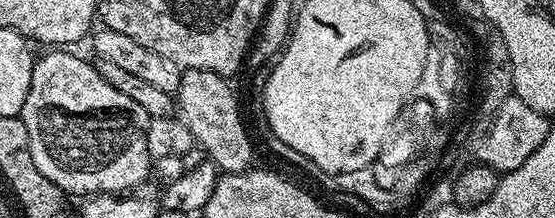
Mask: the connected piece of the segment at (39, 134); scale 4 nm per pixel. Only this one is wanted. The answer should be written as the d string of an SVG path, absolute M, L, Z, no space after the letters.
M74 51L46 52L30 68L30 86L20 114L28 131L28 147L36 167L40 167L40 171L66 195L122 195L127 192L125 189L144 184L146 176L152 173L152 158L146 149L146 129L150 126L151 117L144 107L140 107L136 99L128 99L128 95L116 91L116 87L100 75L97 67L70 53Z

